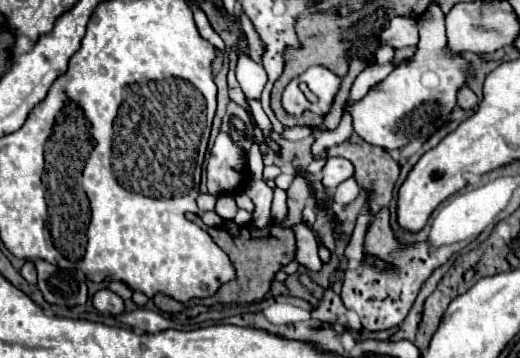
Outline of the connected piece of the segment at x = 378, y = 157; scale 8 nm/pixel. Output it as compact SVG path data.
M351 134L343 144L329 148L329 156L343 156L353 162L357 182L369 190L373 214L391 202L391 192L399 178L399 164L385 148L371 146L357 134Z

